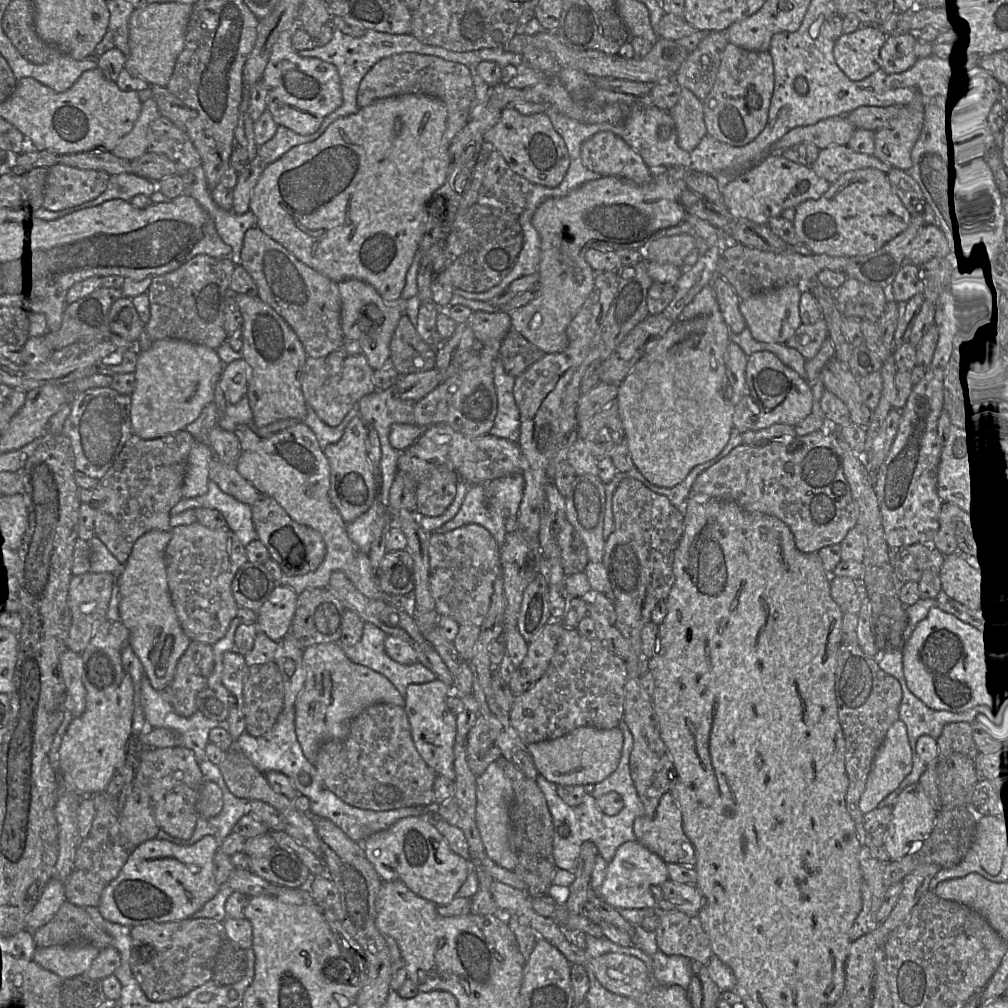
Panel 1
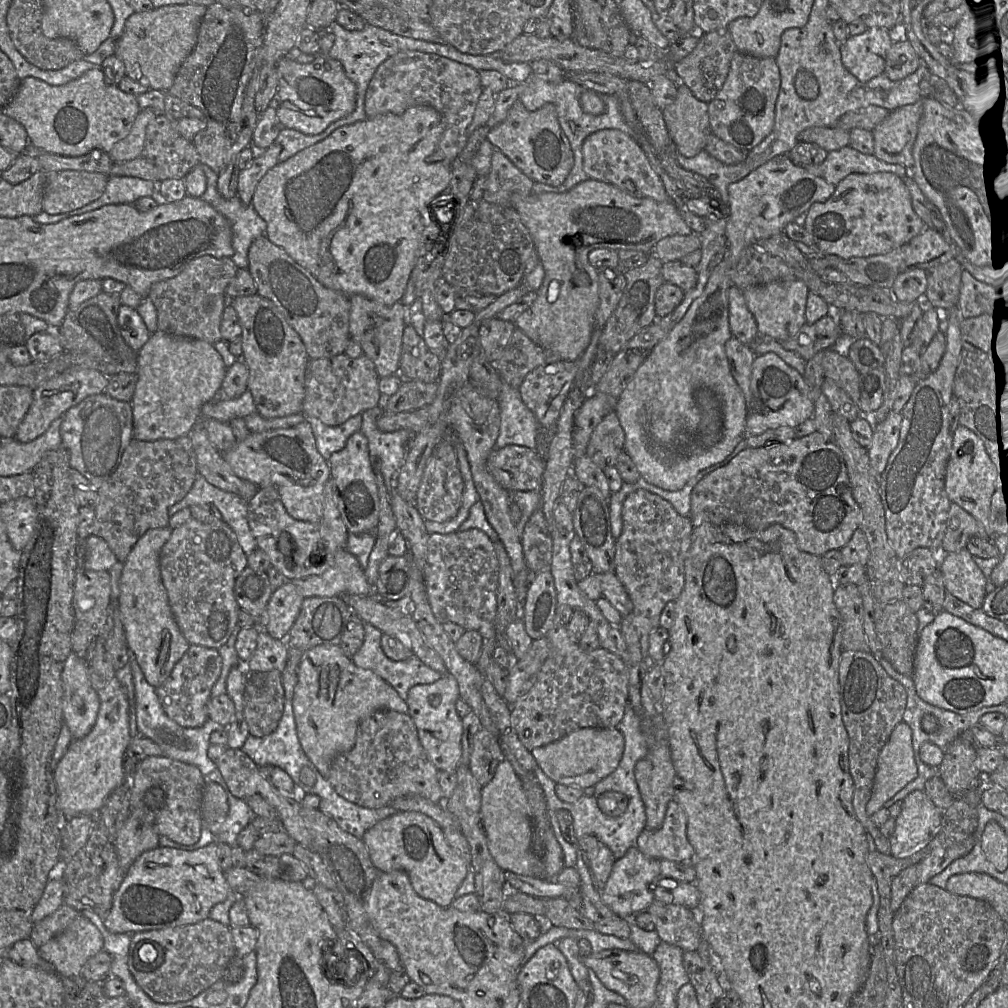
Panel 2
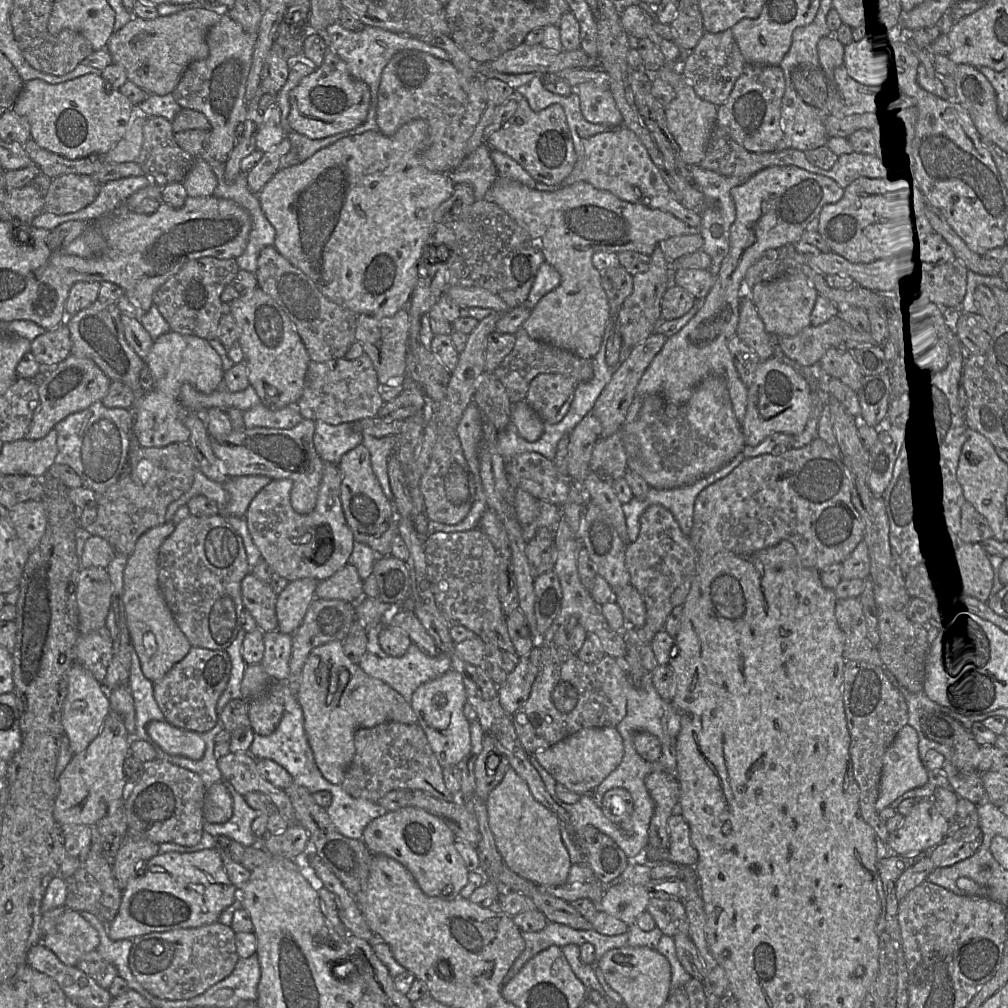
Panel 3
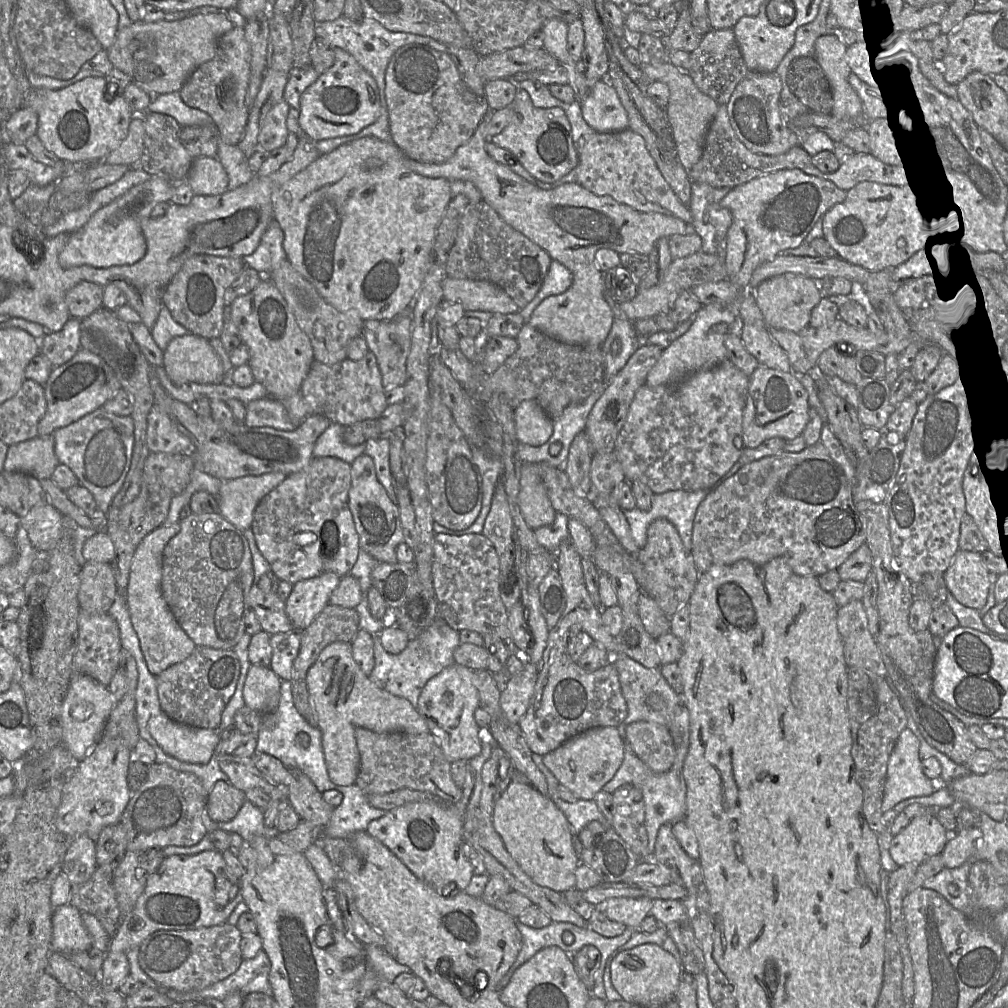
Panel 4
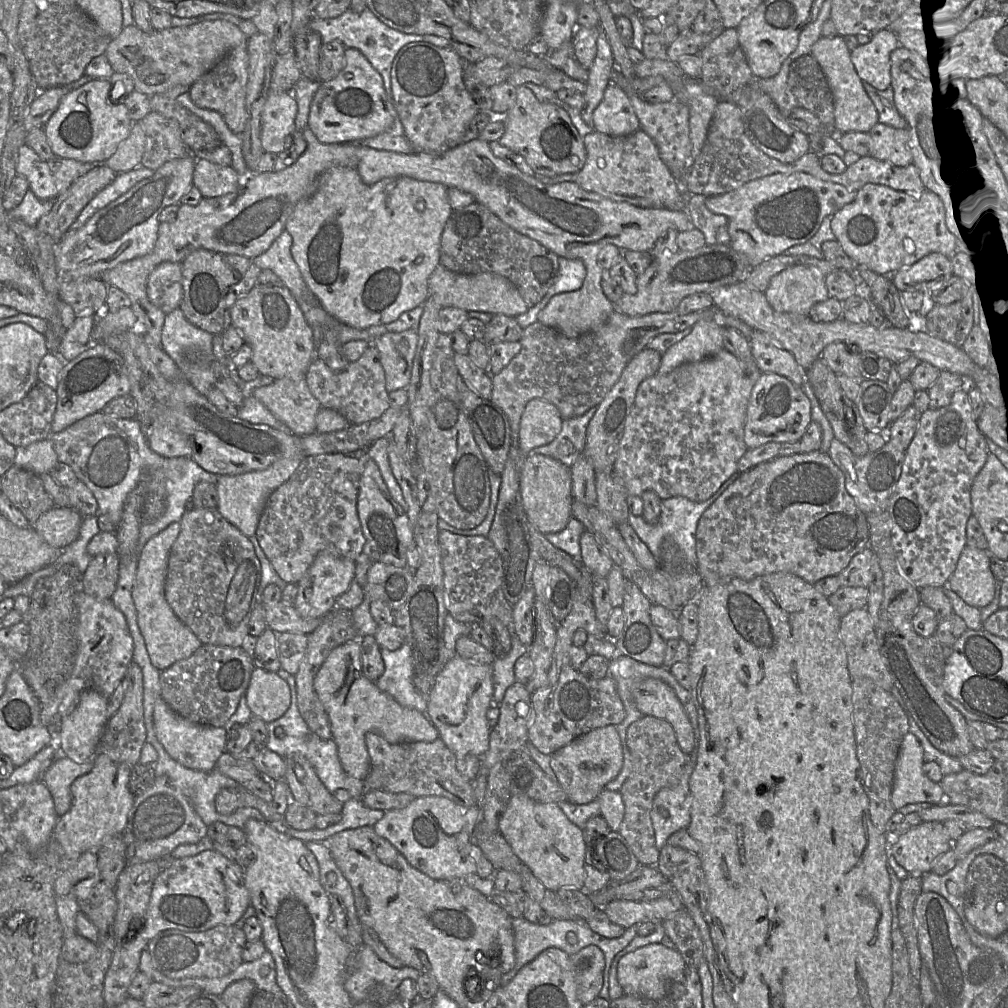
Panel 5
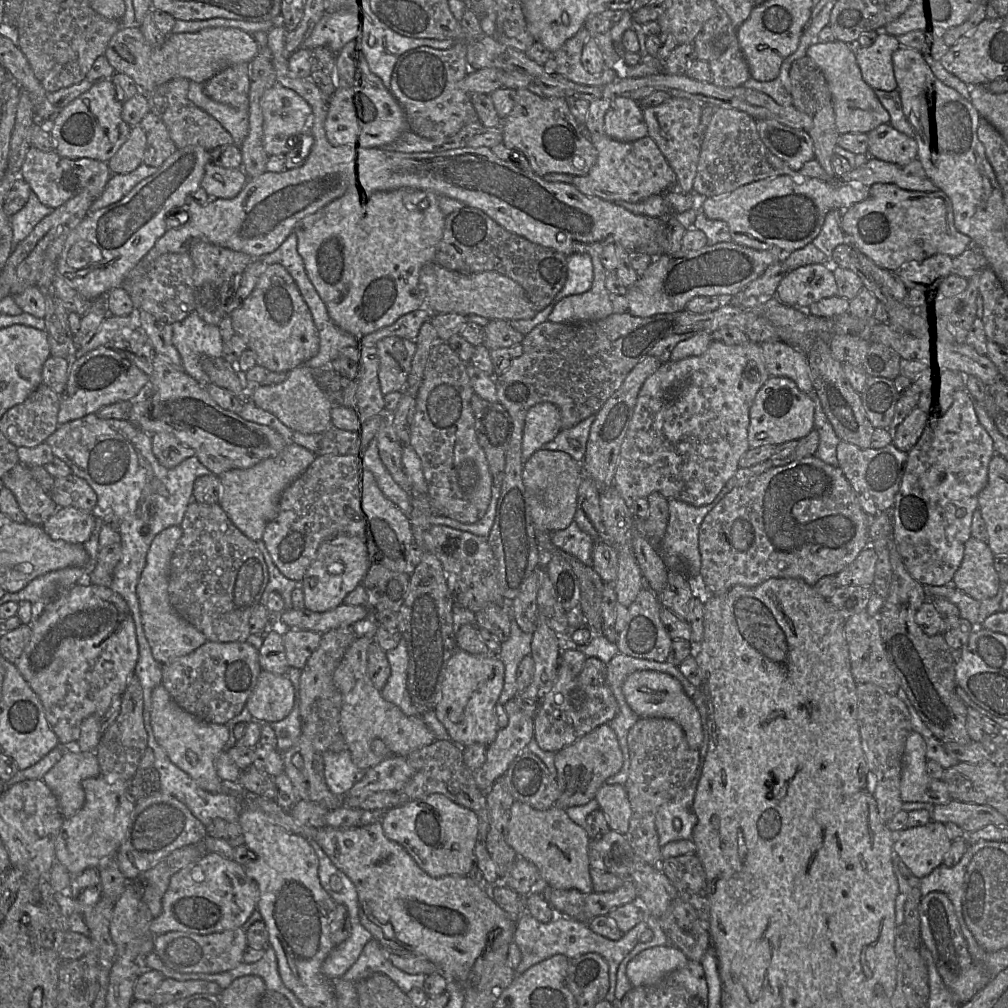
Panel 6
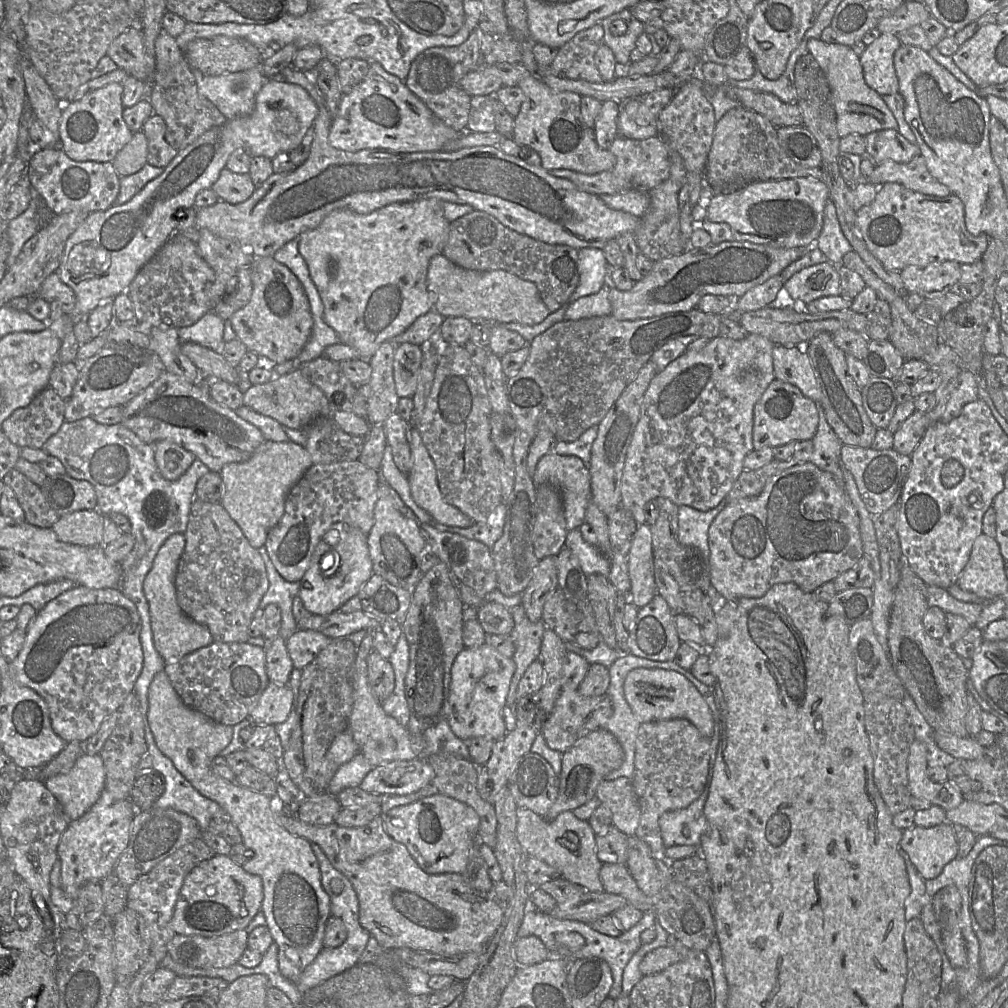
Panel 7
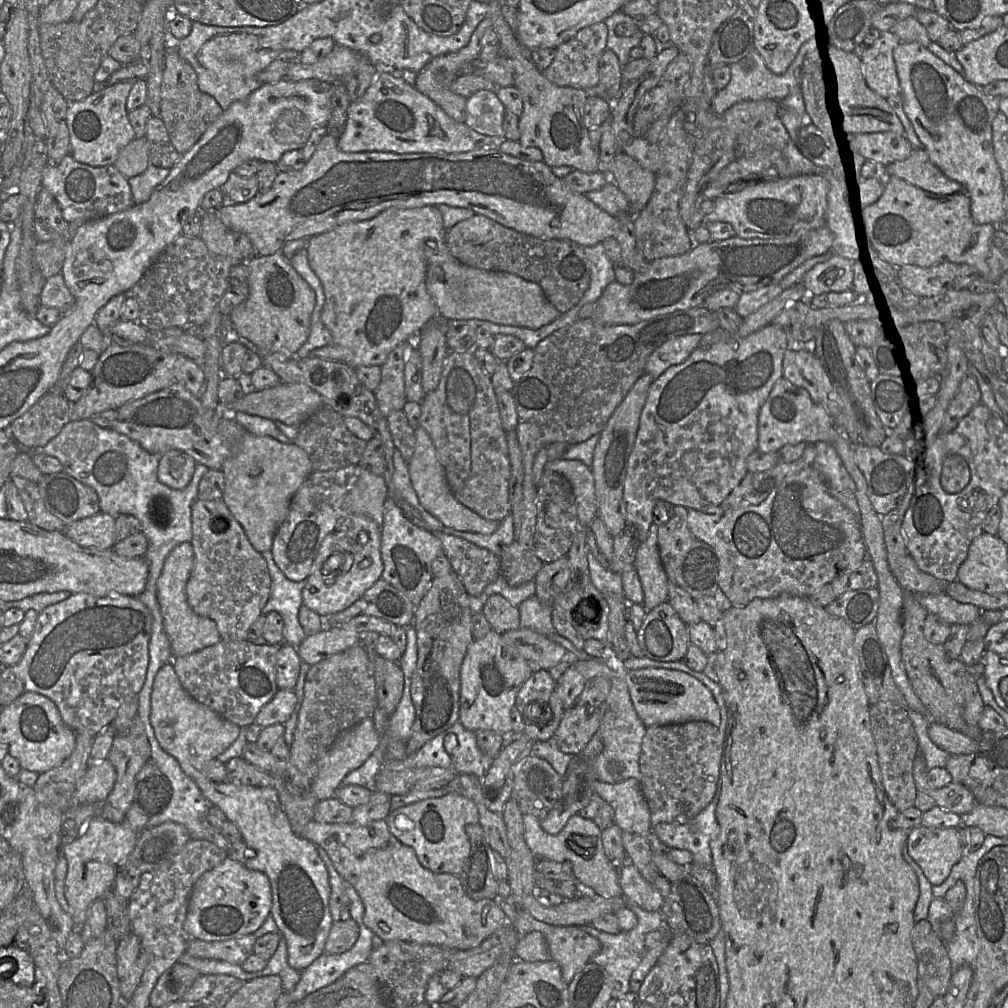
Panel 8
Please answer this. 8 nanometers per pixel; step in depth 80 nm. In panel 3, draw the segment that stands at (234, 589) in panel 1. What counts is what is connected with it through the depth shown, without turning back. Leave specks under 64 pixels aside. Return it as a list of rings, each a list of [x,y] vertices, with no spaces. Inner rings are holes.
[[[252,571],[241,582],[242,602],[255,619],[257,628],[265,632],[277,631],[277,594],[270,583],[259,580]]]

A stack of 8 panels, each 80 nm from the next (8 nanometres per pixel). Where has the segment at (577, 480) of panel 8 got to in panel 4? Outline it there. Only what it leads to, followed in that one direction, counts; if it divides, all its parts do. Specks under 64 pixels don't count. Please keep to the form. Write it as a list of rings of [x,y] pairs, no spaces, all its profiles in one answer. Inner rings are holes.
[[[523,463],[518,504],[526,524],[533,530],[551,525],[557,511],[551,504],[538,463]]]

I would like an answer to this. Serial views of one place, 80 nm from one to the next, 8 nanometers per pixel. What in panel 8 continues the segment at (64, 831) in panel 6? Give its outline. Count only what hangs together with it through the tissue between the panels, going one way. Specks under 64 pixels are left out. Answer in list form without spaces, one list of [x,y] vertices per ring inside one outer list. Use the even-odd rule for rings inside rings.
[[[98,815],[90,820],[74,841],[61,848],[61,855],[65,857],[68,865],[64,880],[65,897],[75,929],[79,930],[84,923],[89,905],[96,899],[103,898],[114,886],[119,867],[133,851],[137,835],[125,821],[113,823]]]

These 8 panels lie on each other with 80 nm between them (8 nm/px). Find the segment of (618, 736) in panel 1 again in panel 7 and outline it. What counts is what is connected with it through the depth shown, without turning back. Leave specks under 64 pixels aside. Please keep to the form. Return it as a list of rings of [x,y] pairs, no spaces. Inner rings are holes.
[[[598,728],[579,740],[573,747],[563,753],[562,771],[559,776],[558,796],[544,817],[554,820],[559,814],[588,803],[596,796],[596,789],[605,776],[618,769],[624,761],[624,751],[616,737],[604,728]]]

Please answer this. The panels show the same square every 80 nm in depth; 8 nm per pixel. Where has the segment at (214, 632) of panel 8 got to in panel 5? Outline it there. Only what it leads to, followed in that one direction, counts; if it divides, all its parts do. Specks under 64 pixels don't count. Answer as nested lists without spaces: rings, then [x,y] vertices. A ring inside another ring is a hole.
[[[174,522],[147,541],[137,555],[138,566],[132,588],[137,623],[150,661],[159,671],[179,660],[187,659],[202,645],[197,636],[174,614],[165,598],[164,586],[169,552],[179,532],[180,523]]]

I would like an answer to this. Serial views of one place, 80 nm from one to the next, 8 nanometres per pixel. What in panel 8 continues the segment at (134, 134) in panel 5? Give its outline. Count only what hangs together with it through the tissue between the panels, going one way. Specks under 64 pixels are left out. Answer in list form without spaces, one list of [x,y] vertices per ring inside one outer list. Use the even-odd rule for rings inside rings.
[[[145,137],[134,138],[119,153],[113,166],[126,178],[142,174],[149,164],[149,145]]]

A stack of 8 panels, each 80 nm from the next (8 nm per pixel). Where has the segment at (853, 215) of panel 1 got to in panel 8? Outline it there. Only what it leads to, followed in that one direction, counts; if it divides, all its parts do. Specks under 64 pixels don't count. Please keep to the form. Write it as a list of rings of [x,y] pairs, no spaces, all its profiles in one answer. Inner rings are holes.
[[[888,176],[882,196],[870,207],[871,229],[885,259],[896,266],[930,267],[942,262],[968,264],[989,279],[987,256],[995,224],[976,224],[966,192],[940,195]]]

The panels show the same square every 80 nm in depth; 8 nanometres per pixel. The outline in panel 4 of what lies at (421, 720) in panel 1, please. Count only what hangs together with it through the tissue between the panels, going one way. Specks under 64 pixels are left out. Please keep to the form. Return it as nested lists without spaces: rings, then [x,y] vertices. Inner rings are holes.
[[[457,663],[446,667],[422,689],[417,710],[425,719],[429,733],[435,738],[450,763],[470,760],[481,753],[480,727],[474,718],[474,712],[479,707],[480,699],[474,684],[474,670]]]

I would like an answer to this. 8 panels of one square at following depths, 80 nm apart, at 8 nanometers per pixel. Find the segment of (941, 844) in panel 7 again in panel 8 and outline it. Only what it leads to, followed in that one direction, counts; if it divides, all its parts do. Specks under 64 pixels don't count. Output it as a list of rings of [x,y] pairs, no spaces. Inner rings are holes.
[[[919,826],[908,832],[906,850],[932,885],[942,884],[949,876],[952,867],[965,854],[964,847],[959,841],[957,830],[957,828],[927,828]]]

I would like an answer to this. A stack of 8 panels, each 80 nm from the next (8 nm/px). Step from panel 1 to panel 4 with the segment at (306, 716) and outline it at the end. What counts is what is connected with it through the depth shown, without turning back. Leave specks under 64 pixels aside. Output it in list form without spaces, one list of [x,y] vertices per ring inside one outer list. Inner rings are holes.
[[[333,642],[320,653],[307,672],[311,706],[317,715],[322,734],[322,747],[330,780],[341,786],[355,783],[360,767],[360,754],[355,730],[363,727],[377,733],[429,733],[422,715],[405,698],[378,687],[355,662],[349,642]]]

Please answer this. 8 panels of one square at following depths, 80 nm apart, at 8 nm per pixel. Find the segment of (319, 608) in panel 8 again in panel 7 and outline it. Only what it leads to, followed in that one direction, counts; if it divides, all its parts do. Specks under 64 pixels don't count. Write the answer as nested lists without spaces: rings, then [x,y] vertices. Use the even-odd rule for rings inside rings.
[[[344,522],[336,523],[332,528],[339,532],[339,540],[334,544],[328,544],[323,539],[319,541],[310,565],[300,580],[299,596],[305,608],[316,615],[328,615],[338,611],[350,598],[358,595],[362,586],[374,574],[367,543],[368,534]],[[326,553],[335,554],[336,559],[325,576],[321,569],[321,560]]]

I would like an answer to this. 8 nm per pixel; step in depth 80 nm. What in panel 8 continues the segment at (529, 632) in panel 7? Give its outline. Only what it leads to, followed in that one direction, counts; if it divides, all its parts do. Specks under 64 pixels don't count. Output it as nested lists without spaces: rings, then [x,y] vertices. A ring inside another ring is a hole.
[[[535,595],[531,596],[518,606],[520,627],[531,629],[546,637],[555,634],[552,608],[553,606],[542,604]]]

